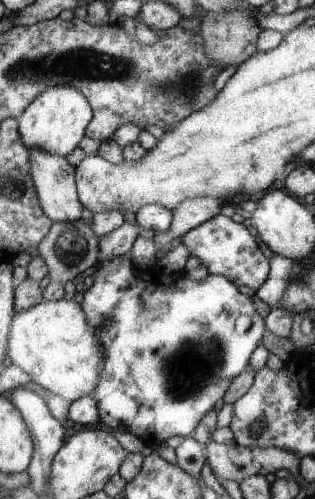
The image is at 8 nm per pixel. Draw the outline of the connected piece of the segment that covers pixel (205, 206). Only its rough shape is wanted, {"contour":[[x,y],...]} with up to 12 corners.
{"contour":[[215,197],[187,199],[173,210],[171,226],[155,234],[156,244],[181,237],[220,214]]}

